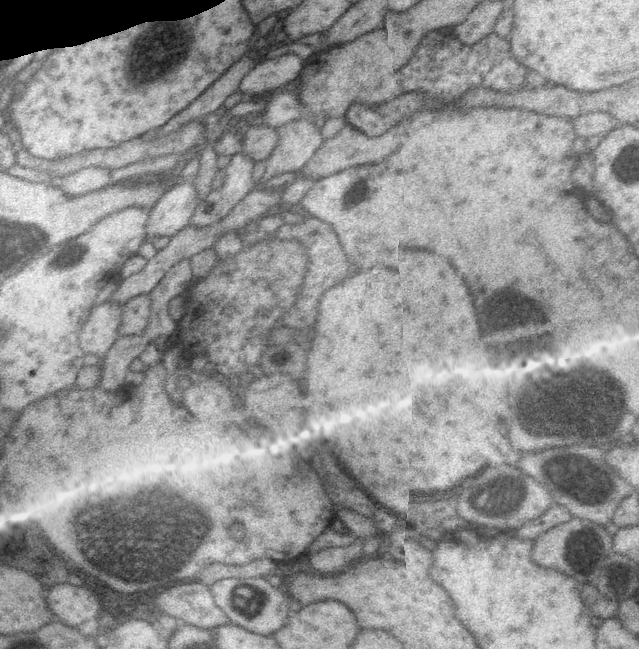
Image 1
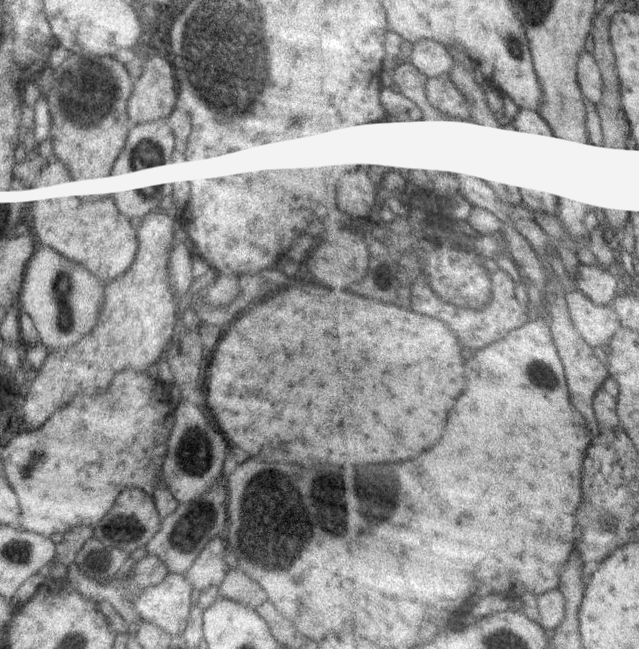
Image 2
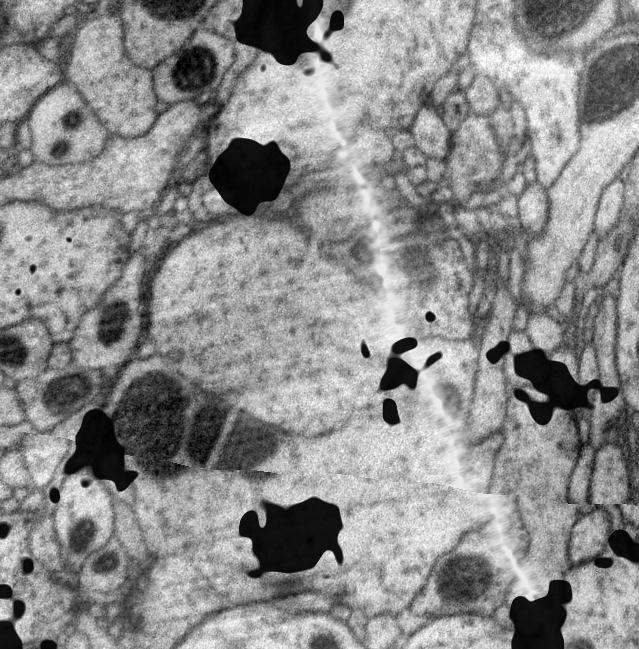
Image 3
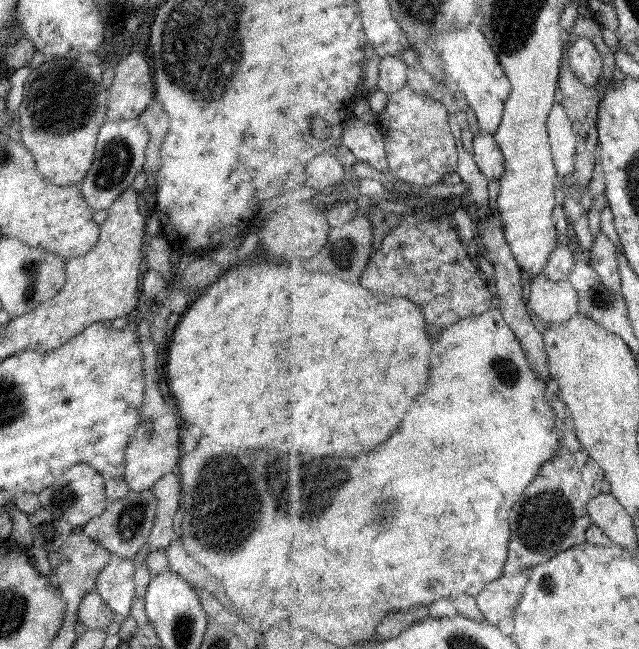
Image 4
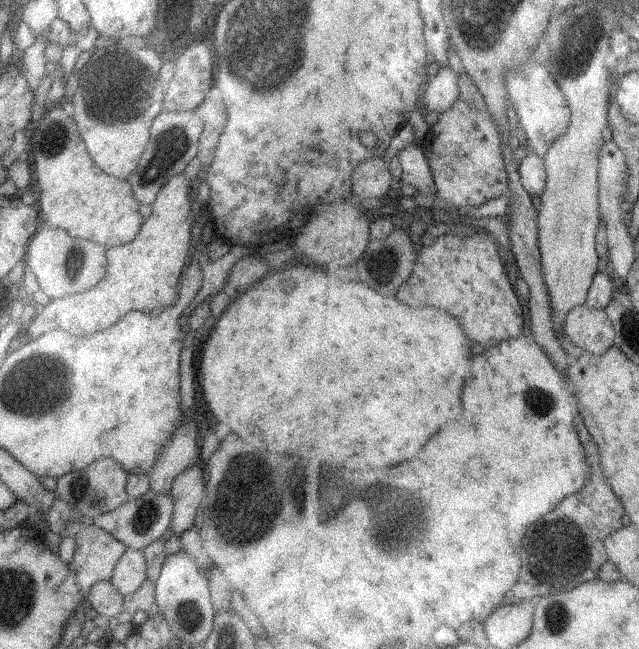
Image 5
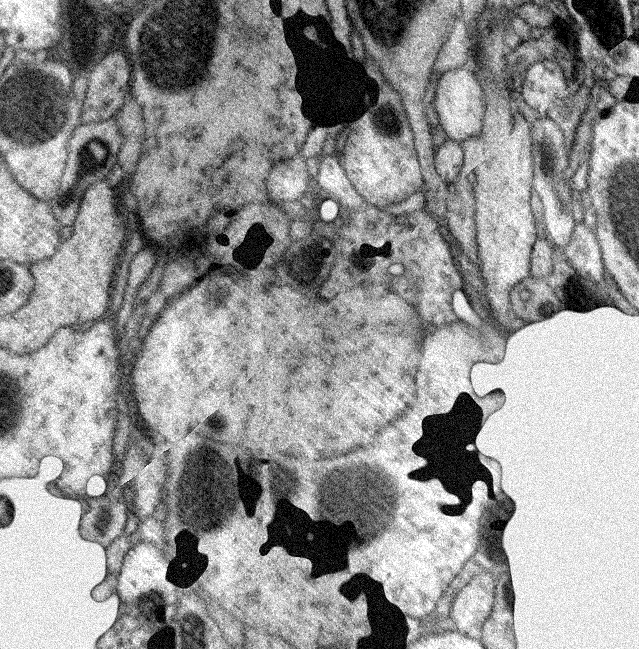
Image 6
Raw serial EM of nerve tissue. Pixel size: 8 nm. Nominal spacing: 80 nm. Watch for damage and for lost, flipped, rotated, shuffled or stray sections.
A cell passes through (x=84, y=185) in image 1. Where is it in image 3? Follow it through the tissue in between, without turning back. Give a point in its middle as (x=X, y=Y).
(x=612, y=202)

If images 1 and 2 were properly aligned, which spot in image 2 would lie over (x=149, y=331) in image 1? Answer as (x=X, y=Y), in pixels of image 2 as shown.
(x=427, y=107)

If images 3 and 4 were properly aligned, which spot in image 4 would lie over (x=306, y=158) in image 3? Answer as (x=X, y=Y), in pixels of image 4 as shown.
(x=250, y=199)

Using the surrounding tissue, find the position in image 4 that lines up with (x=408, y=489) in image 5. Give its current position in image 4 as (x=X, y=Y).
(x=390, y=471)

